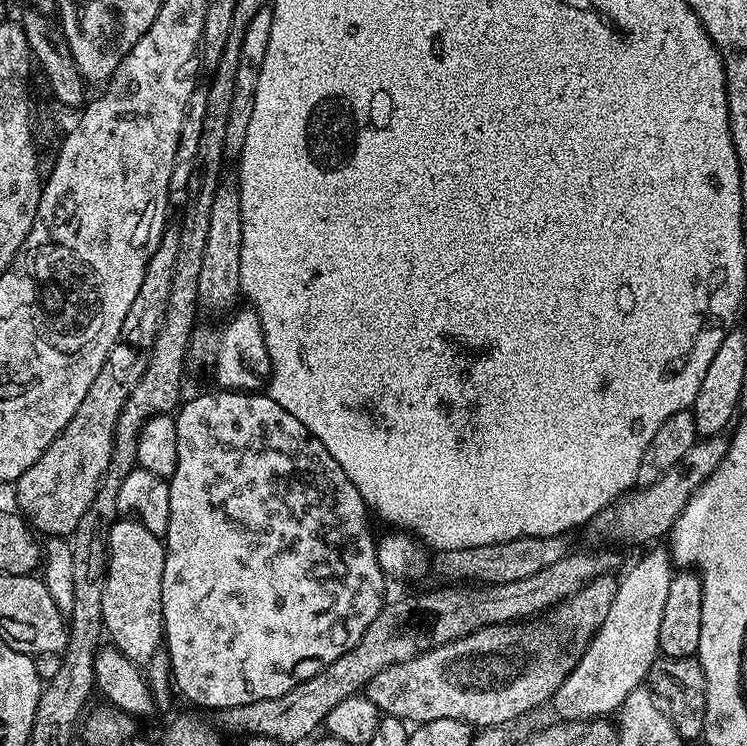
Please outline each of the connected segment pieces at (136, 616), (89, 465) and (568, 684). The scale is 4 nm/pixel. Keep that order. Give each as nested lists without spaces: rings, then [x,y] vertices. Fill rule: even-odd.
[[[127,518],[117,519],[115,524],[108,532],[107,539],[107,569],[104,577],[104,589],[102,590],[102,620],[103,631],[110,639],[111,647],[117,648],[120,653],[132,664],[137,666],[146,666],[152,660],[155,652],[161,651],[164,644],[164,607],[162,606],[162,570],[164,569],[164,541],[159,536],[150,534],[146,526],[142,526],[137,520]]]
[[[117,342],[112,347],[106,362],[102,362],[102,370],[98,370],[98,378],[94,378],[86,398],[82,398],[82,406],[78,406],[62,434],[46,446],[42,458],[38,458],[30,470],[16,479],[15,507],[37,533],[45,532],[45,537],[68,538],[73,535],[79,519],[94,502],[101,481],[108,472],[115,449],[118,416],[148,365],[145,345],[143,348],[140,344],[124,343]]]
[[[660,548],[646,553],[624,577],[619,577],[606,622],[592,635],[580,661],[552,695],[550,708],[556,711],[557,721],[591,722],[607,717],[620,709],[628,695],[649,679],[652,664],[660,652],[658,629],[662,626],[662,609],[666,606],[666,594],[674,575],[671,555]]]

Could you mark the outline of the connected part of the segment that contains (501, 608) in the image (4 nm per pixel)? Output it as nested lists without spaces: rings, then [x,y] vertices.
[[[574,550],[554,562],[553,565],[546,566],[545,569],[538,570],[537,573],[530,574],[529,577],[516,582],[466,586],[468,587],[466,589],[464,586],[429,589],[413,595],[411,599],[416,604],[428,604],[428,600],[432,600],[432,604],[436,604],[436,608],[444,608],[444,616],[440,616],[440,620],[433,622],[431,629],[434,632],[433,641],[435,643],[448,643],[461,636],[467,636],[487,624],[513,623],[529,619],[533,617],[530,615],[536,612],[542,611],[541,613],[543,613],[573,596],[578,590],[589,584],[594,577],[613,573],[617,564],[617,556],[610,550],[600,550],[597,553]]]

